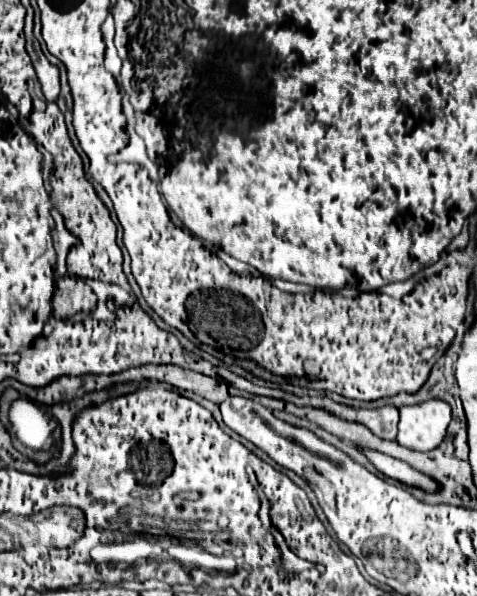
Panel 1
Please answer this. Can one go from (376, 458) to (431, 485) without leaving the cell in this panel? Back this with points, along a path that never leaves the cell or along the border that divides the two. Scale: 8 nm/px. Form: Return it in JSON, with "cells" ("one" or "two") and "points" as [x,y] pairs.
{"cells":"one","points":[[404,473]]}

